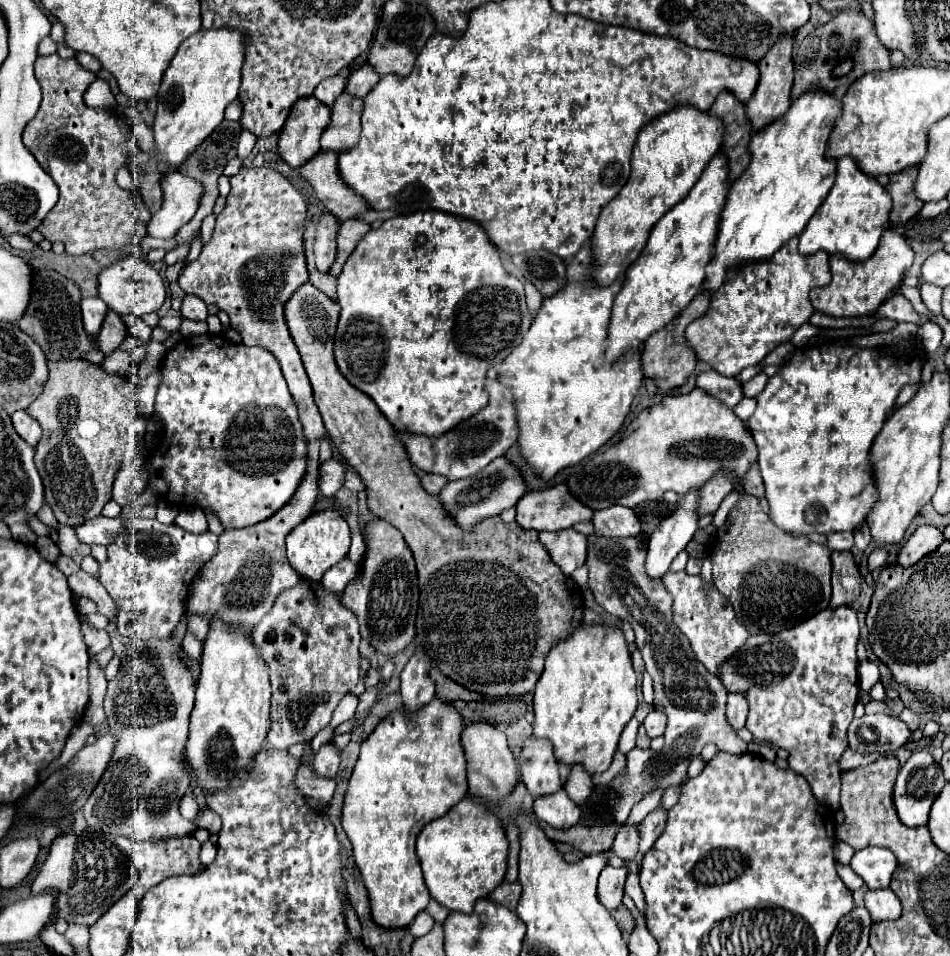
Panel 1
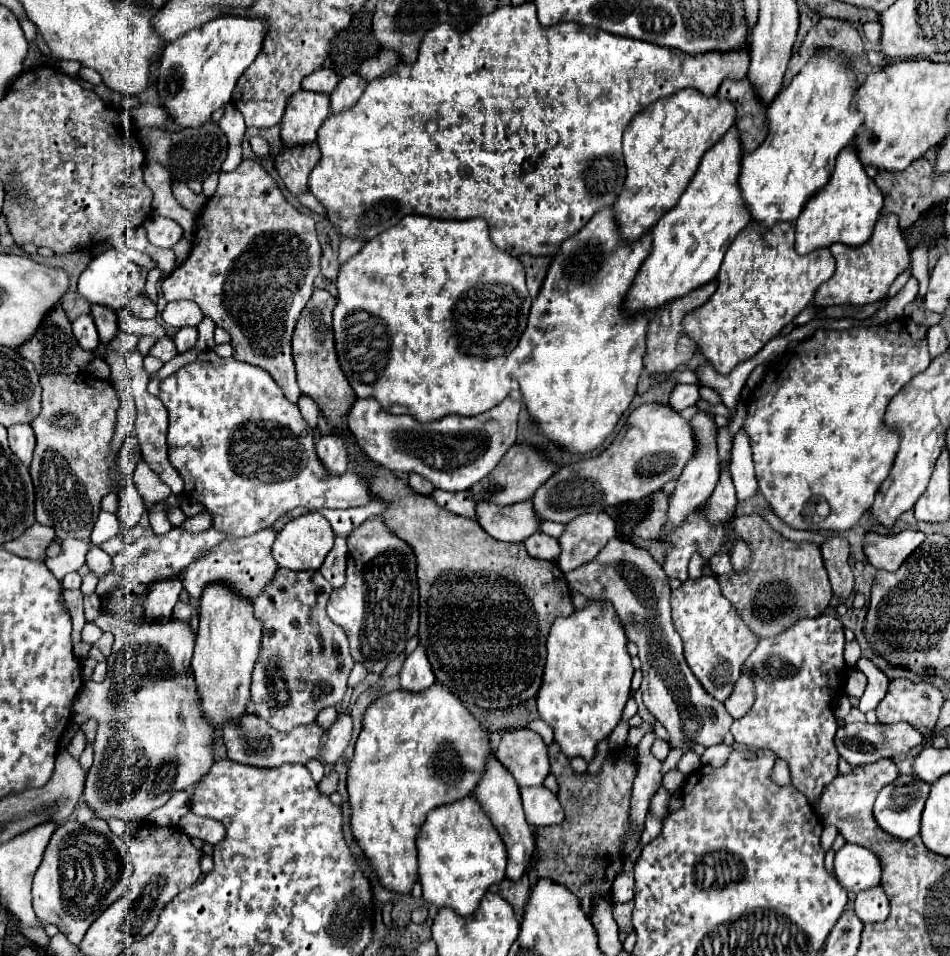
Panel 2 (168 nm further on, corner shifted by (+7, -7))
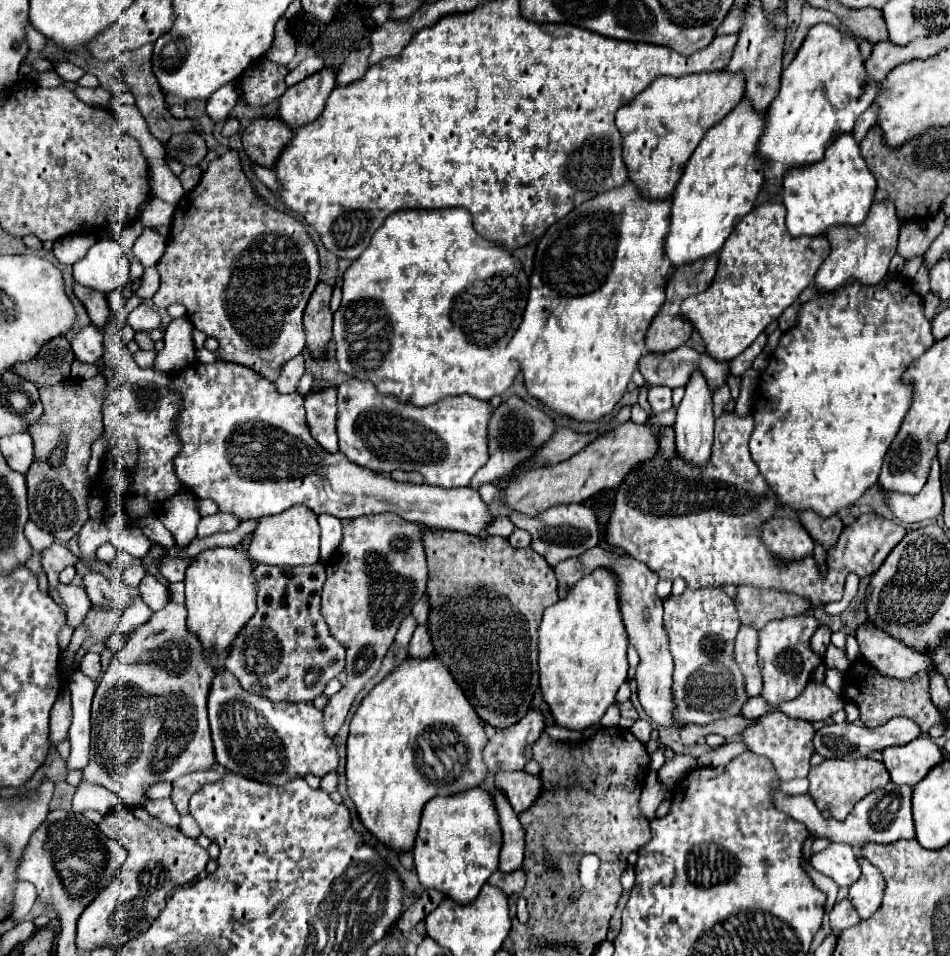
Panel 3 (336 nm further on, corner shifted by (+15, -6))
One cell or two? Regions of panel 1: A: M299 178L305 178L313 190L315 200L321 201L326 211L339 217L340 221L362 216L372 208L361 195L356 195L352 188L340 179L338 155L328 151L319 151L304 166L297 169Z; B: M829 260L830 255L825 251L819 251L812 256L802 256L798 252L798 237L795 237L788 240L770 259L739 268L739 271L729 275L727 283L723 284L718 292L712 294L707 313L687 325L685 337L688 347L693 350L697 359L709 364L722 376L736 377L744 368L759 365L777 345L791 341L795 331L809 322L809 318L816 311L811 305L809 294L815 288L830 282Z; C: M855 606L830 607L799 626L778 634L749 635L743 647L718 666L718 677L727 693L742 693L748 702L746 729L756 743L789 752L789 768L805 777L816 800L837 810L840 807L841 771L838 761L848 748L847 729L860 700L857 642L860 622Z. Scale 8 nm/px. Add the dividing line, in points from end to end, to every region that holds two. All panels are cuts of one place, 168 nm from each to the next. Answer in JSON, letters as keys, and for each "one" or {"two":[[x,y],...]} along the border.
{"A":"one","B":"one","C":"one"}

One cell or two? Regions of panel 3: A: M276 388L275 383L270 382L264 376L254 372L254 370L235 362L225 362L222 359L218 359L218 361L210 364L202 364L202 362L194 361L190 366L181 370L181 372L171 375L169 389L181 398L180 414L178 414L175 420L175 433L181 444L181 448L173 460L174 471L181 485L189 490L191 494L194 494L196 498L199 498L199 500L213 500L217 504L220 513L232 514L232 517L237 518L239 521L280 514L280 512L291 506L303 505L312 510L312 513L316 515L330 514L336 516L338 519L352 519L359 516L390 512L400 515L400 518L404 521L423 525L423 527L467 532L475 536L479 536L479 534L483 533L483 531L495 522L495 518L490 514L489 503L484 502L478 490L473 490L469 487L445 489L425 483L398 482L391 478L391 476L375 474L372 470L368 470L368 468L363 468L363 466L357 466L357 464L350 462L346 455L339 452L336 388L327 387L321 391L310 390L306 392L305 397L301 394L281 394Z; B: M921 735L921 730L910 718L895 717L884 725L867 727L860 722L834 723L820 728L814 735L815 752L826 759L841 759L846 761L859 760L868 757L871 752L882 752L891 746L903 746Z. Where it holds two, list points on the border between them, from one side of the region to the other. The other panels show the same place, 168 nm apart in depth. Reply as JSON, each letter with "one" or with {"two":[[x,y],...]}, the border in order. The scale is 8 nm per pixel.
{"A":{"two":[[305,397],[303,400],[304,414],[309,433],[327,452],[333,453],[338,451]]},"B":"one"}

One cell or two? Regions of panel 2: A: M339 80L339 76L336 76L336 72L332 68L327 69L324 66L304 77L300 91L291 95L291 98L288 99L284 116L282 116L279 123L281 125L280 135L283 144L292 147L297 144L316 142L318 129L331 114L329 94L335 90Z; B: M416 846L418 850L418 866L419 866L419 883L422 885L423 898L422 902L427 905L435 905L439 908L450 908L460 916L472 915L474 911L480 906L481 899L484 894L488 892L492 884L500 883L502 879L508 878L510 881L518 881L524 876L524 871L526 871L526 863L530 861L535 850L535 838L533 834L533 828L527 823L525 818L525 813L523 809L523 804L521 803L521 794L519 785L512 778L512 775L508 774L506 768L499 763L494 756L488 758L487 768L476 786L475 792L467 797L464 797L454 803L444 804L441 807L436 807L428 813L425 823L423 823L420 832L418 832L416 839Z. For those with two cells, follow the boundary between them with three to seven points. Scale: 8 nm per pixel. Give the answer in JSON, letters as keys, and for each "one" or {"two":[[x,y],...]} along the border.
{"A":{"two":[[301,89],[304,88],[328,94]]},"B":{"two":[[474,793],[475,799],[501,837],[505,847],[505,877]]}}

